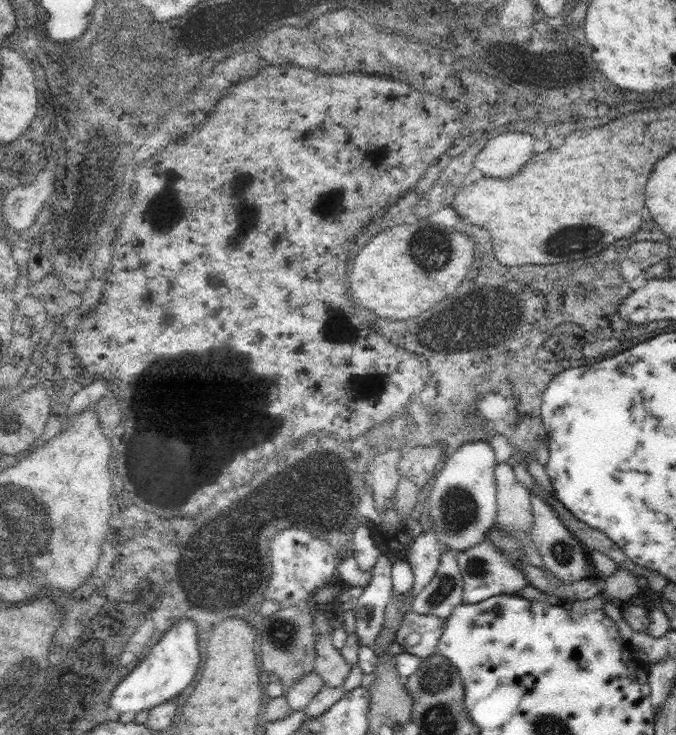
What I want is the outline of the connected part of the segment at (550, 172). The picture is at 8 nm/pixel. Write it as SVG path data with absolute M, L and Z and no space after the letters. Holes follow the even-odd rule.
M592 132L588 134L570 134L566 144L556 150L556 152L544 152L536 154L532 160L510 178L498 178L486 176L478 179L477 182L460 189L451 204L453 210L464 220L475 226L480 226L491 234L494 240L494 254L498 260L506 266L516 266L516 264L556 264L556 260L580 260L580 258L590 258L593 254L601 253L610 244L620 242L629 238L632 234L638 233L642 226L642 210L644 210L644 192L642 192L642 182L638 182L638 194L630 194L630 190L624 188L624 182L612 182L612 188L618 188L618 194L622 194L622 206L618 204L614 210L618 212L620 218L620 228L610 228L608 224L608 180L606 176L602 178L602 172L558 172L558 160L560 152L568 154L570 148L584 148L592 140ZM592 228L598 232L598 236L590 236Z

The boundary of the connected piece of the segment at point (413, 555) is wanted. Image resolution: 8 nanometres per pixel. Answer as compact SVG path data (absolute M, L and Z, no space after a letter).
M433 529L422 532L410 543L403 561L406 561L413 571L414 584L408 592L412 599L434 578L440 566L441 552L440 542Z

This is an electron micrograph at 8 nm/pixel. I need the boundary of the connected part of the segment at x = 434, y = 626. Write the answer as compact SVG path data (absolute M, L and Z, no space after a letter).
M409 608L403 613L403 619L394 641L400 644L405 652L422 660L437 653L437 645L443 634L444 627L445 619L438 618L434 614L418 614Z

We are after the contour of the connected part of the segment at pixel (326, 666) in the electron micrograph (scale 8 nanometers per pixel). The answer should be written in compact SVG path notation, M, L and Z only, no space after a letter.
M314 609L314 623L321 632L317 658L315 659L315 672L329 687L342 686L351 671L351 664L346 662L339 650L333 644L333 636L328 623L327 609Z

